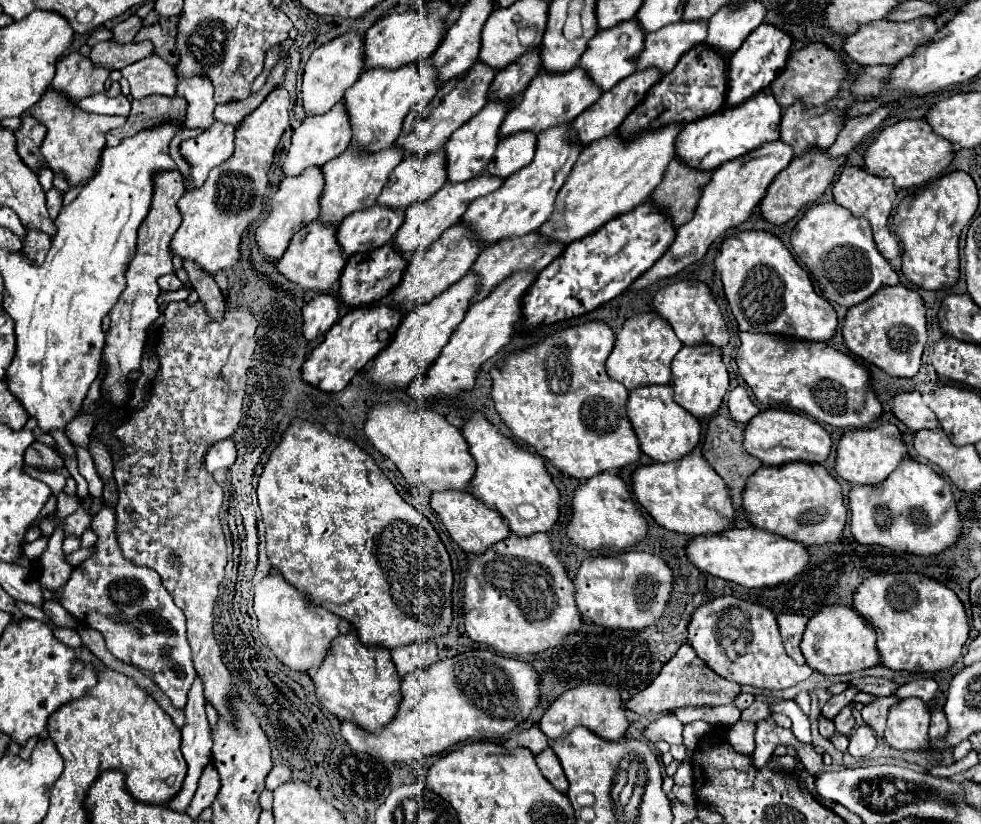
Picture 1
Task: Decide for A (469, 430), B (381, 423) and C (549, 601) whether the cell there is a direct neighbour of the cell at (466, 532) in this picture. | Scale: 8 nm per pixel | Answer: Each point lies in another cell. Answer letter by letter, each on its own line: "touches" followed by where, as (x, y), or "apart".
A: touches (491, 509)
B: touches (450, 490)
C: touches (491, 546)

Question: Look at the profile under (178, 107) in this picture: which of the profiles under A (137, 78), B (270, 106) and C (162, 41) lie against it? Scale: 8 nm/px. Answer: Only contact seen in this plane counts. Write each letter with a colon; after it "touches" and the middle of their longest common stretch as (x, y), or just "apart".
A: touches (155, 94)
B: apart
C: apart

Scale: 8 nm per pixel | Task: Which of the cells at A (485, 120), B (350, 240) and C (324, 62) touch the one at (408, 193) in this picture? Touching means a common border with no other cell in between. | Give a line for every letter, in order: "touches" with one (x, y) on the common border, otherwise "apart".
A: touches (445, 163)
B: touches (389, 208)
C: apart

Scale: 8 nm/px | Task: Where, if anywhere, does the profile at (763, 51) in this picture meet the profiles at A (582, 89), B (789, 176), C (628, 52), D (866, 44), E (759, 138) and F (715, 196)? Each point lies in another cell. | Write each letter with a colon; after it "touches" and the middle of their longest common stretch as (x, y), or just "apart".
A: apart
B: apart
C: apart
D: apart
E: touches (745, 100)
F: apart

